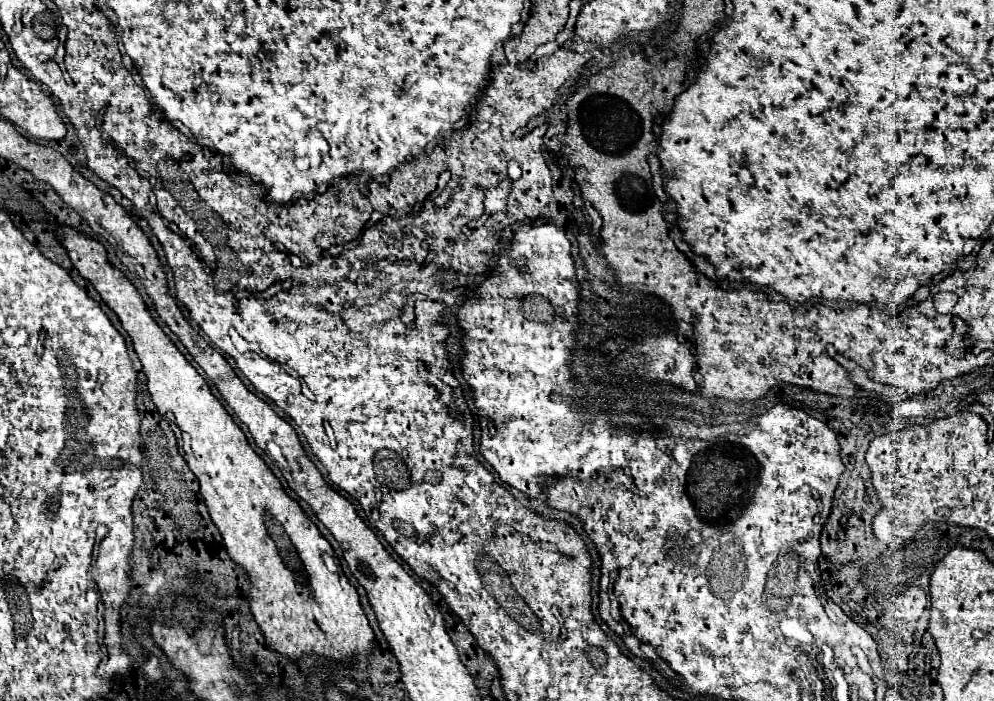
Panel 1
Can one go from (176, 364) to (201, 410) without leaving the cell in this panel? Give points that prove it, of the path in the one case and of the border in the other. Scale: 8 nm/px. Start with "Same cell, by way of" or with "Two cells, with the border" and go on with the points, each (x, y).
Same cell, by way of (186, 387)

